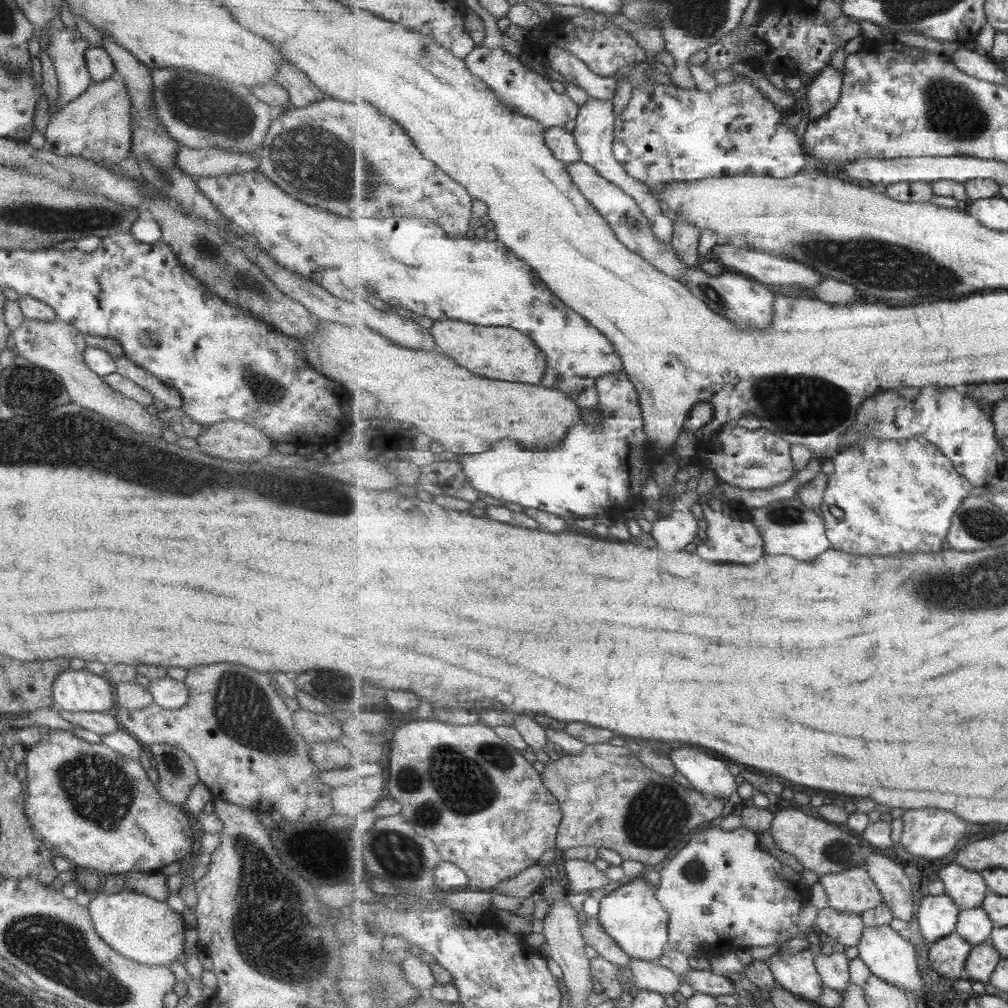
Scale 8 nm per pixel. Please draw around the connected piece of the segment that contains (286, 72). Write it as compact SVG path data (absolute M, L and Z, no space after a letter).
M282 60L278 64L278 72L272 80L288 91L291 106L308 106L324 98L324 92L318 90L308 79L308 75L290 61Z

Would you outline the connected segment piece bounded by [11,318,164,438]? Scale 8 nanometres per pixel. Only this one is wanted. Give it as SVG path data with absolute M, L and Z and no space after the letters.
M25 318L20 327L11 334L15 340L14 349L18 355L30 360L32 364L60 376L72 403L97 412L106 419L118 421L125 427L130 427L139 436L161 438L164 421L160 417L150 415L144 405L138 404L135 400L113 389L104 381L104 377L96 374L85 363L83 357L86 348L84 335L73 323L64 322L58 318L54 321Z

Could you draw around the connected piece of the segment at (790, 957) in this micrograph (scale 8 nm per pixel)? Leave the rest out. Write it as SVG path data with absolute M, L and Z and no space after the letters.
M810 949L798 954L777 952L768 963L779 984L795 996L816 1004L824 995L825 980Z

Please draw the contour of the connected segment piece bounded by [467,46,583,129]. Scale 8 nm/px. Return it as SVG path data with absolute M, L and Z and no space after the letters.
M479 46L468 56L467 63L474 75L485 80L498 93L502 103L522 115L543 122L548 129L564 127L570 120L577 120L582 112L582 105L576 104L567 94L560 94L552 88L552 81L548 76L531 69L526 62L522 62L517 55L508 50Z

